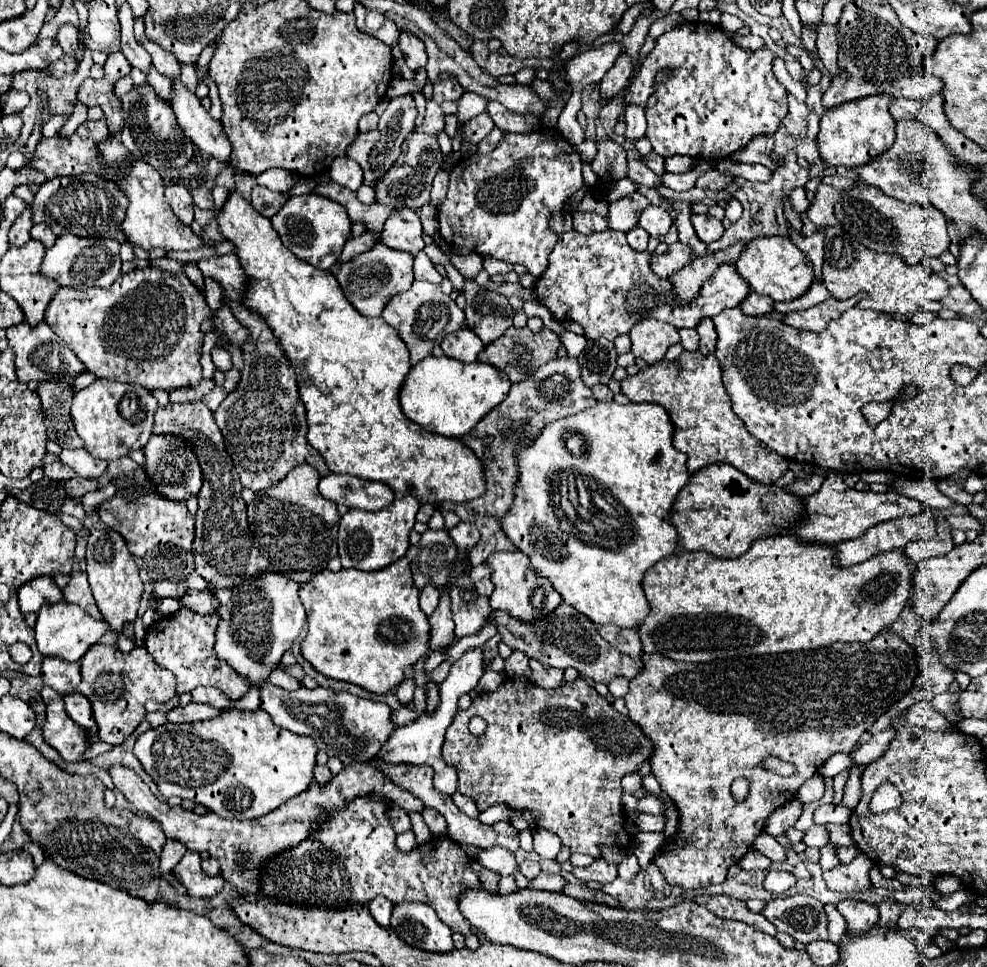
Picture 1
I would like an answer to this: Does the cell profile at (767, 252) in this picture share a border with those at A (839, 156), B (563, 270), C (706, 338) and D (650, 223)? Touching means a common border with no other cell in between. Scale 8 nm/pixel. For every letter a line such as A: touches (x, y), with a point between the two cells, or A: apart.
A: apart
B: touches (742, 276)
C: apart
D: apart

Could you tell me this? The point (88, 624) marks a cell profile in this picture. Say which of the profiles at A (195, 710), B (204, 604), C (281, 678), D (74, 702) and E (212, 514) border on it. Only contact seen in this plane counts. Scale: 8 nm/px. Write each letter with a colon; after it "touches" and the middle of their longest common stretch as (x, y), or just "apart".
A: apart
B: apart
C: apart
D: apart
E: apart

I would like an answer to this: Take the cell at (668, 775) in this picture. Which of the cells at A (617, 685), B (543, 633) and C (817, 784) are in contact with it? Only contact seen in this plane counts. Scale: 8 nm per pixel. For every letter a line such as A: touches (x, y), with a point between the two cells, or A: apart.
A: touches (628, 688)
B: touches (642, 668)
C: touches (804, 782)

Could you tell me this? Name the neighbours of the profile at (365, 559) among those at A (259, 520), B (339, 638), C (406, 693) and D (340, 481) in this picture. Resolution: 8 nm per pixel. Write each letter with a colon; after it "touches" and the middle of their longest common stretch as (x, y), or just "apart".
A: touches (336, 537)
B: touches (374, 570)
C: apart
D: touches (373, 510)

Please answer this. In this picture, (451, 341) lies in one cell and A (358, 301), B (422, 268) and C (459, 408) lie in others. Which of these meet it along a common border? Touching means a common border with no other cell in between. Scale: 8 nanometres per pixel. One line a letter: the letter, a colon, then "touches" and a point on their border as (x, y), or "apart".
A: apart
B: apart
C: touches (459, 360)

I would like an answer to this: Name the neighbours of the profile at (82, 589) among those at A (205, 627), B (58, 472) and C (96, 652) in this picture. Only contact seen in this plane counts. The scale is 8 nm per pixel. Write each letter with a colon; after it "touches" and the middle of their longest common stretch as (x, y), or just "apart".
A: apart
B: apart
C: apart

